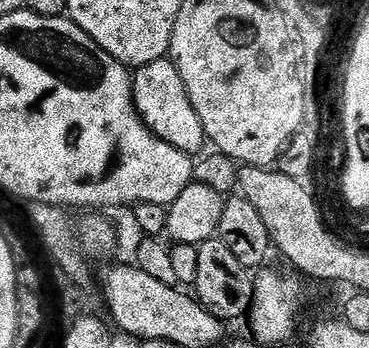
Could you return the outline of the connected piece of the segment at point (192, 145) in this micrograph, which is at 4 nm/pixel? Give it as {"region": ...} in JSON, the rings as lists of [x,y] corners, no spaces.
{"region":[[[165,57],[154,61],[150,65],[139,68],[132,75],[132,99],[136,103],[136,111],[144,126],[153,135],[174,145],[174,149],[184,151],[193,157],[199,156],[205,150],[203,149],[206,147],[204,126],[198,113],[194,113],[194,105],[190,105],[186,85],[182,85],[182,77],[172,64],[171,58]]]}

